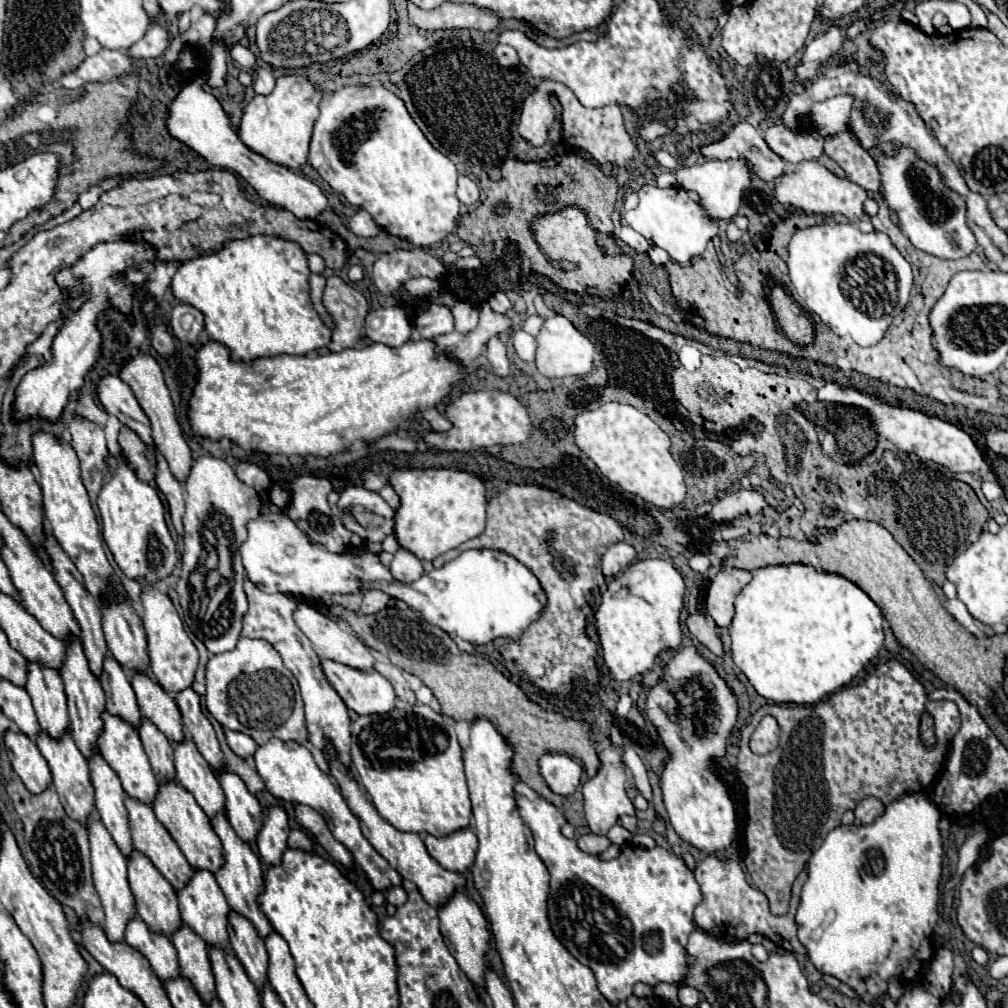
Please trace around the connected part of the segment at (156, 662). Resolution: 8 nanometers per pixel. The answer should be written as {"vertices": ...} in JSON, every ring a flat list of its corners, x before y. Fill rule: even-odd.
{"vertices":[[144,585,142,589,142,623,146,629,148,637,148,651,150,651,150,661,152,661,152,679,168,693,180,693,182,689,192,687,194,683,194,673,198,667,198,651,194,643,190,641,188,633,184,631,184,623,178,617,178,611,174,609,172,601,168,595,160,593,152,585]]}

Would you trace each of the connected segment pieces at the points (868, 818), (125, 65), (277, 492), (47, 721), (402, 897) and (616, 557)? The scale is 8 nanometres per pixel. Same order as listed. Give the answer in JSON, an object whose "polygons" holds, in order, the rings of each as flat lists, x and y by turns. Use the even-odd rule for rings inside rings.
{"polygons":[[[866,797,862,799,856,809,854,809,854,815,856,815,856,825,868,825,868,823,874,823,880,815,884,813,884,805,882,801,878,801,876,797]],[[100,49,94,57,86,57,86,61,76,69,76,75,84,81,98,81,106,75,120,77,130,71,134,71,134,59,128,55,128,51]],[[272,485,272,487,270,487,270,499,272,499,272,503,276,503,278,507,284,507,284,505,290,501,288,493,286,493,284,489,280,489,278,485]],[[28,663,26,691,32,699,42,731,46,731,52,739,60,739,70,731,62,677,58,677,54,669,38,663]],[[392,887,386,891,386,899,390,905,398,907,398,905,404,905,406,903,406,891,402,887]],[[622,541,622,543,612,545,604,553,604,557,602,557,602,571,604,571,606,577,614,577,614,575,626,571,634,561,636,561,634,547]]]}

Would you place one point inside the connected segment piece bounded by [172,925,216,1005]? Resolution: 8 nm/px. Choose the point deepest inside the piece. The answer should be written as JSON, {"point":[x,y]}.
{"point":[192,952]}

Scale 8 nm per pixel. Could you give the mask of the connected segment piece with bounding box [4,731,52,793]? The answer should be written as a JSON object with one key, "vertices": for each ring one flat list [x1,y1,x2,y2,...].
{"vertices":[[6,733,6,749,16,775,22,779,30,793,42,793,52,783,52,773,36,743,24,733]]}

